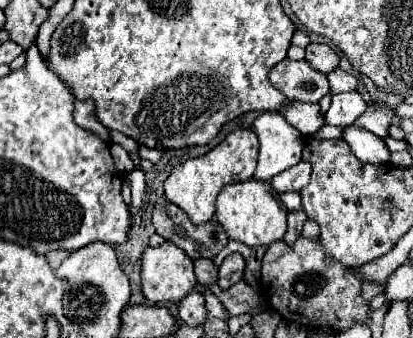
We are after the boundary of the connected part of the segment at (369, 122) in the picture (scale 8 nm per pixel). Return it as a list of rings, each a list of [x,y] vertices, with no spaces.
[[[367,102],[367,110],[353,122],[353,126],[363,128],[379,138],[387,138],[393,118],[395,118],[393,108],[385,104],[377,104],[377,102]]]

